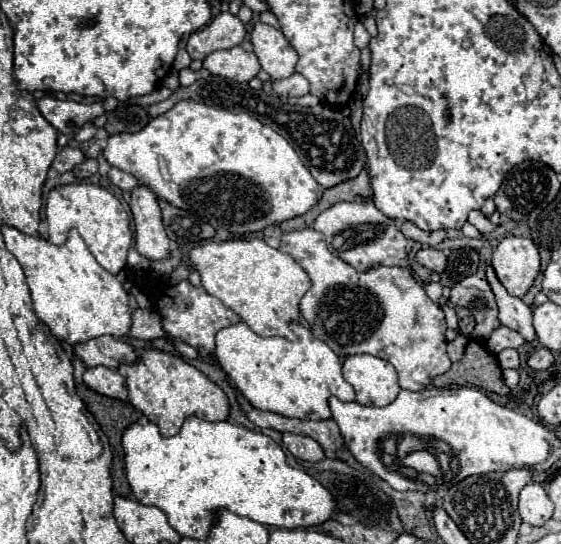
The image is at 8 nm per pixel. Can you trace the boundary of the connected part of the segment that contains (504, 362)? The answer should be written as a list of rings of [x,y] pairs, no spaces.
[[[503,350],[499,356],[497,356],[501,368],[519,368],[519,354],[517,350]]]

